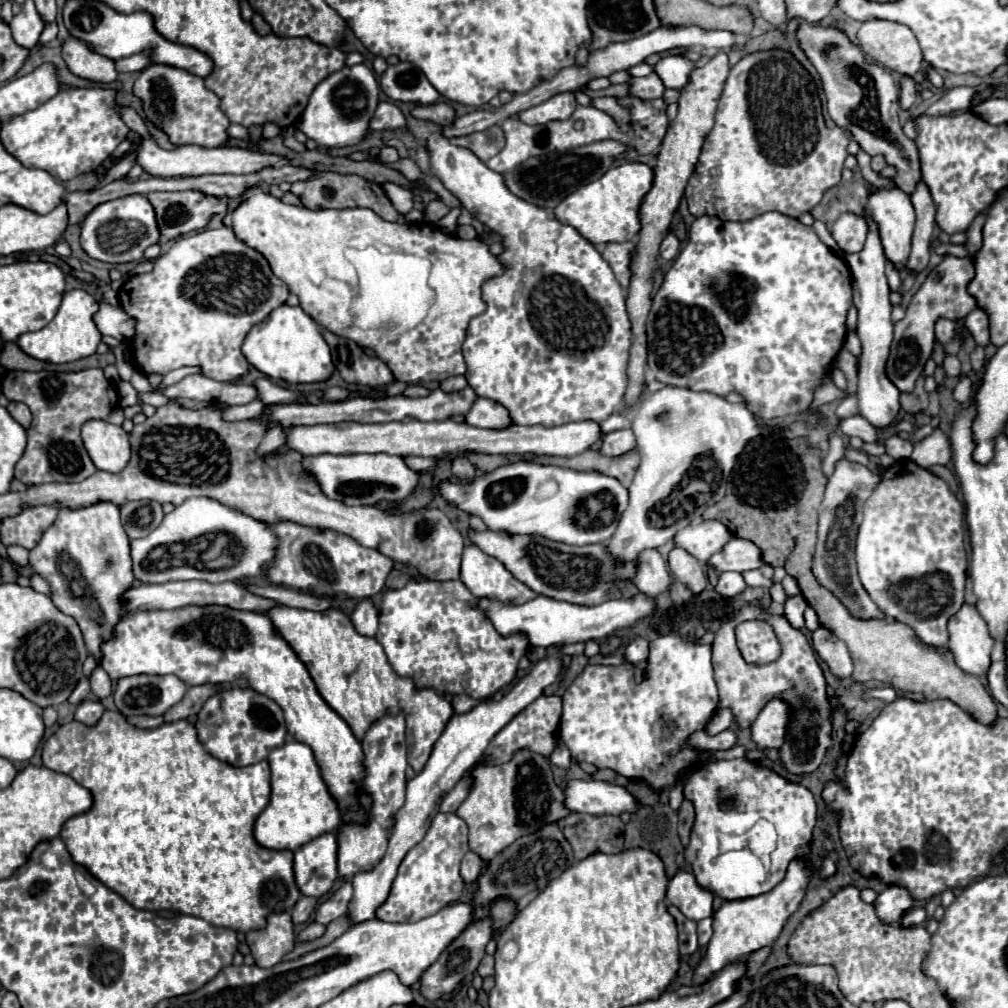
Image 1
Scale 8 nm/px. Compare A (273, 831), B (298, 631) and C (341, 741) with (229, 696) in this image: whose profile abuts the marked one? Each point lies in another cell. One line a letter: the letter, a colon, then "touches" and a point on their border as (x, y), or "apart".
A: touches (277, 748)
B: apart
C: touches (263, 694)

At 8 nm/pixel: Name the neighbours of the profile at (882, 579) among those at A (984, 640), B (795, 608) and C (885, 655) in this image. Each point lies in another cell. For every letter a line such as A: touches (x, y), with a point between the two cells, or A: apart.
A: touches (949, 621)
B: apart
C: touches (915, 633)

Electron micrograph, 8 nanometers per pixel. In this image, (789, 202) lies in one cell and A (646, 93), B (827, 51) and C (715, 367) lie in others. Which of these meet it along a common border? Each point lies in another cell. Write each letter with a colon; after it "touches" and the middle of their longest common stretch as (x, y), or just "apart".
A: apart
B: touches (846, 129)
C: touches (750, 218)

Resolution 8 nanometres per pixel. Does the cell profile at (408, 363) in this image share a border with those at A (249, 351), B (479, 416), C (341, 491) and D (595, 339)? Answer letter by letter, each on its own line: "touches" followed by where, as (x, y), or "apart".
A: touches (311, 317)
B: apart
C: apart
D: touches (481, 313)

